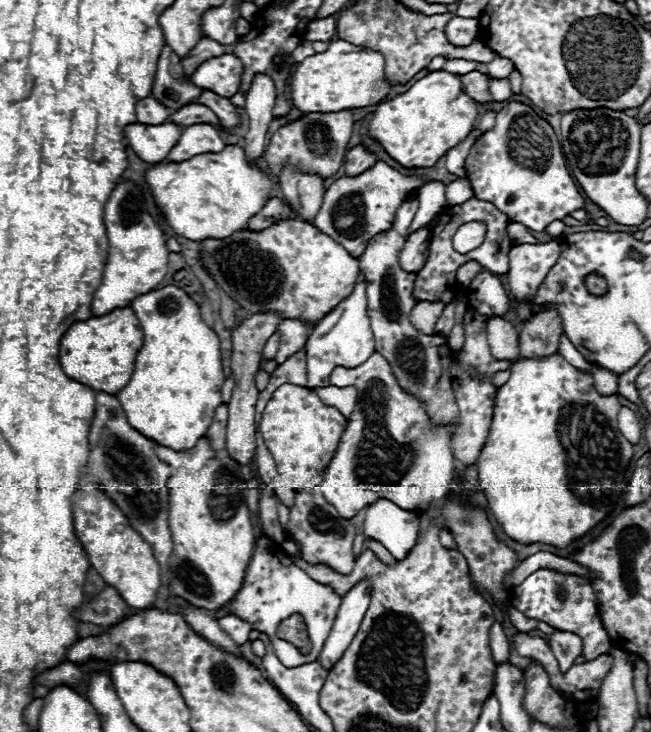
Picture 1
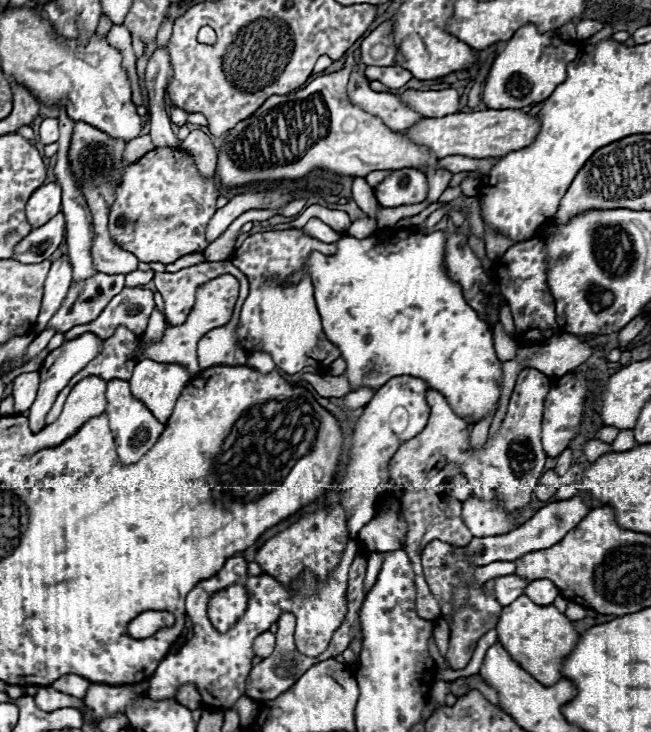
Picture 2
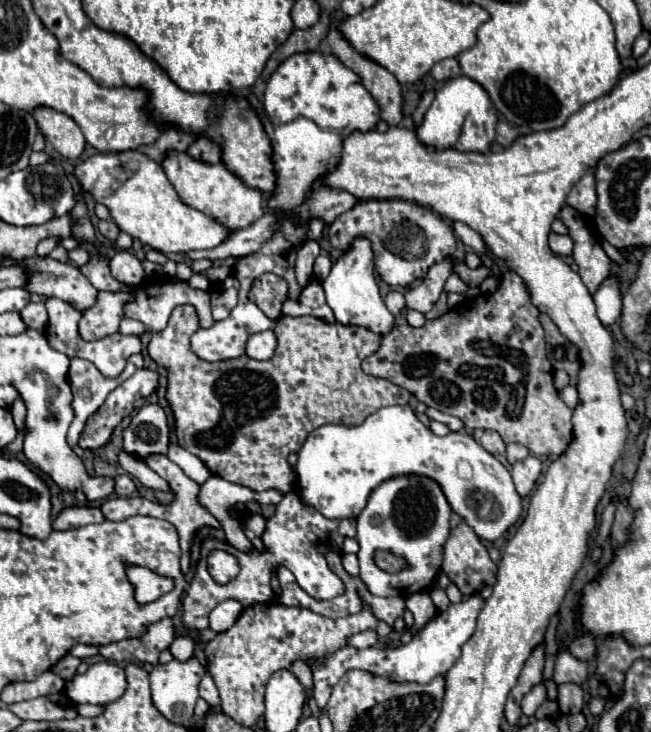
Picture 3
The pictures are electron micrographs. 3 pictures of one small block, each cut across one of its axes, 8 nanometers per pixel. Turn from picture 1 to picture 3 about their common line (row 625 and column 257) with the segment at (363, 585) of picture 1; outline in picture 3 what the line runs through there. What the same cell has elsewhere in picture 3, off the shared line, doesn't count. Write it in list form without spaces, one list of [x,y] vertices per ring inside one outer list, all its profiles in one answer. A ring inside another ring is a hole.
[[[272,330],[258,332],[250,336],[250,342],[246,344],[246,354],[254,360],[270,360],[276,350],[276,336]]]

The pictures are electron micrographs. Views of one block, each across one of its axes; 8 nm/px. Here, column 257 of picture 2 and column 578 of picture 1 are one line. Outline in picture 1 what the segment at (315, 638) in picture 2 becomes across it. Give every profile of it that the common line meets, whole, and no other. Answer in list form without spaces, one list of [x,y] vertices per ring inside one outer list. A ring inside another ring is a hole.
[[[540,568],[510,592],[510,606],[520,610],[522,614],[526,614],[528,618],[545,622],[556,630],[566,630],[566,632],[576,634],[582,640],[582,658],[586,662],[596,660],[598,656],[606,654],[612,648],[608,632],[604,630],[604,624],[598,616],[594,588],[592,588],[590,580],[586,580],[586,578],[580,578],[576,574],[562,574],[556,570]],[[562,584],[564,584],[564,590],[568,592],[566,600],[560,600],[556,594],[556,588]]]

